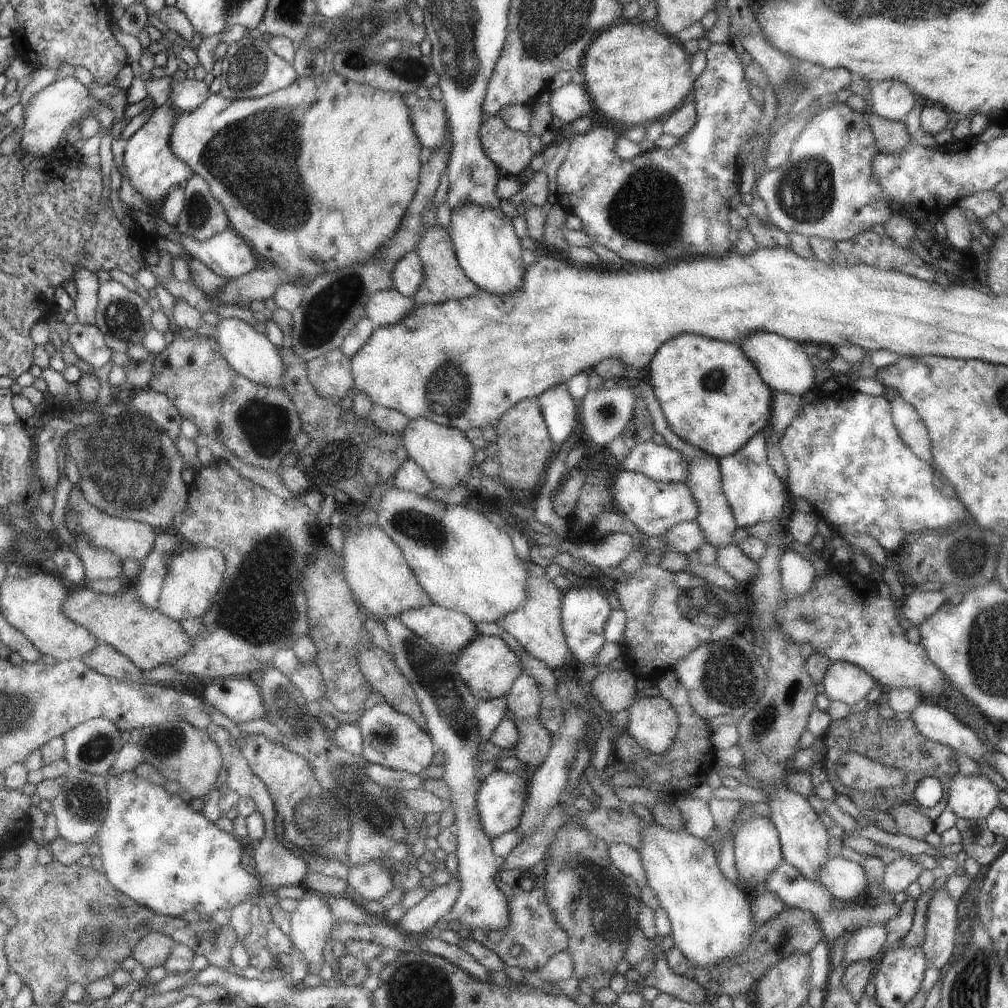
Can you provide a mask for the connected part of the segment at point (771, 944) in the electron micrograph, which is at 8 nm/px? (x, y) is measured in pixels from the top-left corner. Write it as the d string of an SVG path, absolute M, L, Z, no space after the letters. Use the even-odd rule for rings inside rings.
M786 907L775 918L768 922L758 925L750 936L750 944L746 944L746 950L738 956L732 956L727 960L722 960L718 964L706 966L706 968L697 968L690 960L686 960L682 955L682 950L678 946L670 948L665 952L666 962L673 972L686 976L693 980L699 980L699 986L705 991L714 994L716 997L722 994L728 994L732 999L735 996L743 996L747 985L756 983L765 973L778 965L786 956L792 952L802 952L809 955L814 946L818 946L825 940L824 932L818 923L817 917L812 912L807 912L798 908Z

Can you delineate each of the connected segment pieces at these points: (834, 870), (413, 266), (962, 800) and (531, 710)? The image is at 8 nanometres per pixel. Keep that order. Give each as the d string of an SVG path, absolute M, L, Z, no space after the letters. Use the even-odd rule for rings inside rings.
M841 857L826 858L818 868L818 883L830 890L835 898L844 904L864 901L867 895L867 878L864 868L858 862Z
M413 251L396 262L392 270L394 290L402 296L413 298L422 284L425 284L424 262Z
M980 771L970 776L952 776L948 786L947 810L967 820L986 819L1000 804L1001 790Z
M525 672L513 685L513 689L505 696L509 701L509 713L518 716L518 718L536 718L540 711L540 696L537 683Z

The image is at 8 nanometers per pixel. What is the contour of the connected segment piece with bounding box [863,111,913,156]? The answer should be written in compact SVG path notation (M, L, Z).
M864 111L863 113L872 130L879 153L898 156L902 148L913 138L908 134L903 121L887 120L872 112Z

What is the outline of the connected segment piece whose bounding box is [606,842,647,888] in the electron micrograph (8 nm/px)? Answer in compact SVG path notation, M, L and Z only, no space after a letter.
M614 842L614 845L608 845L606 854L608 854L613 866L622 875L630 876L640 888L647 886L640 854L632 846Z

